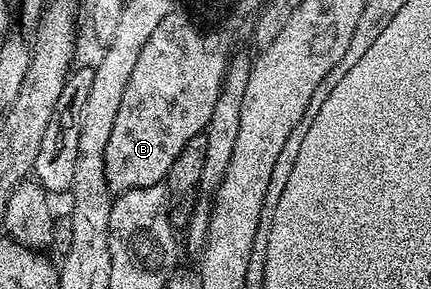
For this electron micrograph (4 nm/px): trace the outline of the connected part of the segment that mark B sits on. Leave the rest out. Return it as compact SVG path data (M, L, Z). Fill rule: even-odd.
M169 18L154 34L152 42L143 44L143 52L139 52L131 80L127 80L127 88L123 91L111 140L107 140L105 175L110 191L122 194L135 188L160 186L168 179L171 164L175 164L175 156L183 152L187 140L195 140L195 136L204 134L208 127L221 90L225 66L230 60L230 50L231 46L221 38L201 38L182 18Z

